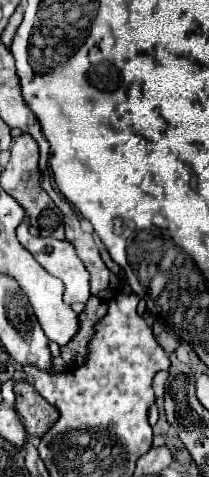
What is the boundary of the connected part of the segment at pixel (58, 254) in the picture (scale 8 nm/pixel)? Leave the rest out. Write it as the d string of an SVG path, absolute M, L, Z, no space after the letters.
M25 217L23 223L17 227L17 239L19 239L19 243L35 257L35 261L37 261L49 275L53 275L53 277L57 277L57 279L63 281L63 285L65 285L63 301L65 301L67 305L77 303L77 301L85 303L85 301L89 299L89 295L91 295L91 293L89 293L89 273L87 273L83 261L77 257L75 247L73 247L69 241L59 241L59 239L55 239L55 237L33 237L33 235L29 233L29 217Z

